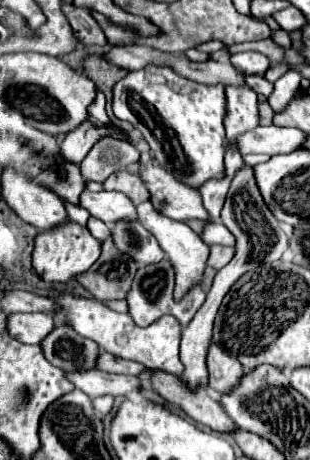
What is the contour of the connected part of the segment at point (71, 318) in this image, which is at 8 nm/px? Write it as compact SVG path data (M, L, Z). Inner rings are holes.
M71 293L57 295L53 301L63 307L57 311L57 317L61 317L67 325L71 325L79 335L93 339L95 343L101 345L101 349L143 363L147 369L159 369L167 371L171 375L181 373L181 361L179 361L179 339L181 339L181 327L173 317L161 317L149 327L139 327L129 315L117 313L113 309L107 309L103 303L97 299L85 299L85 297L75 297Z

